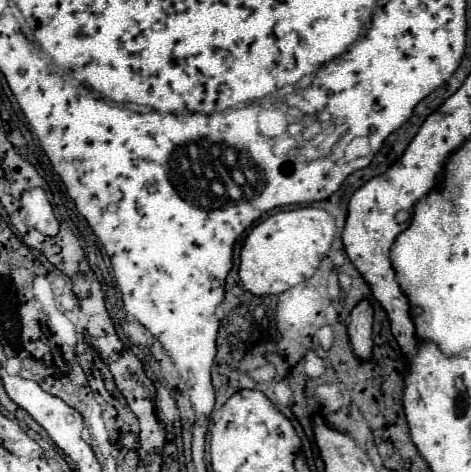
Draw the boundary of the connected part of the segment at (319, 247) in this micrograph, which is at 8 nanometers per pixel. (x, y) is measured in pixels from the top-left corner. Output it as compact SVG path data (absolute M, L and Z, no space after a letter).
M302 206L296 210L280 210L256 224L242 242L238 276L242 286L254 296L282 294L292 286L312 278L320 266L322 256L328 252L334 240L334 218L314 206Z

